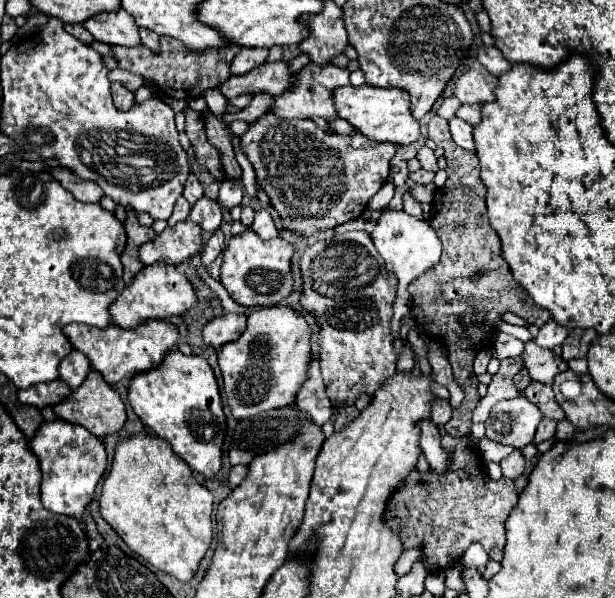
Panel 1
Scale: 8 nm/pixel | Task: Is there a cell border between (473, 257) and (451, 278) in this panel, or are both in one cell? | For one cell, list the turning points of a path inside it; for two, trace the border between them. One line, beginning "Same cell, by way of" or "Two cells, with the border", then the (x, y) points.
Same cell, by way of (459, 265)

